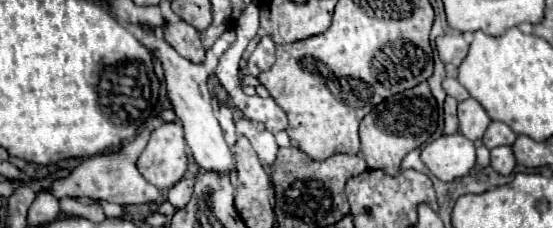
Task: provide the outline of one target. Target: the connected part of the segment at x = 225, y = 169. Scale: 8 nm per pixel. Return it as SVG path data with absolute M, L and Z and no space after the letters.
M144 31L140 35L140 43L144 43L150 51L154 51L154 55L162 61L164 65L164 75L166 75L166 89L168 89L168 97L174 105L174 113L178 115L180 123L184 125L184 137L186 137L186 143L188 147L192 149L192 155L198 163L198 167L202 171L212 171L212 173L218 173L218 175L234 175L236 173L236 159L234 159L234 153L232 149L228 147L228 143L224 141L224 133L220 129L220 123L218 119L214 117L214 111L212 111L212 97L208 93L208 87L206 87L206 79L208 75L215 71L220 55L230 47L230 43L234 43L236 35L234 31L226 31L224 35L218 37L218 41L212 45L210 49L206 51L206 59L204 63L200 65L194 65L190 63L188 59L180 57L162 37L150 33L150 31Z

